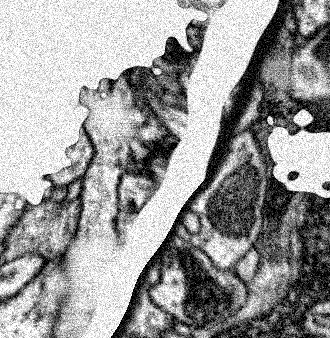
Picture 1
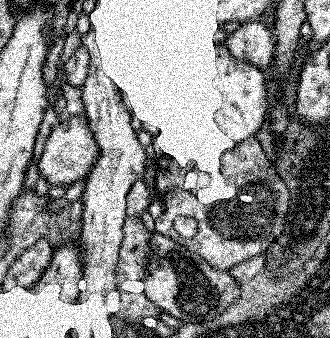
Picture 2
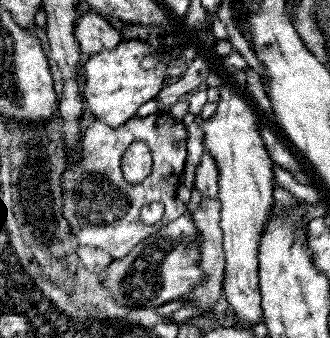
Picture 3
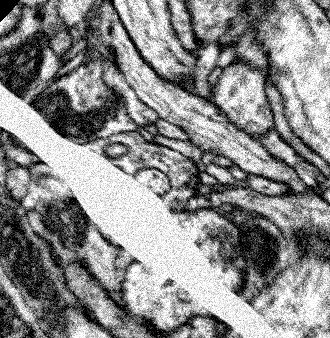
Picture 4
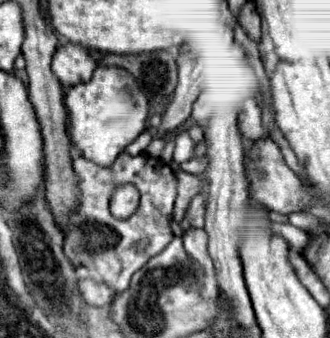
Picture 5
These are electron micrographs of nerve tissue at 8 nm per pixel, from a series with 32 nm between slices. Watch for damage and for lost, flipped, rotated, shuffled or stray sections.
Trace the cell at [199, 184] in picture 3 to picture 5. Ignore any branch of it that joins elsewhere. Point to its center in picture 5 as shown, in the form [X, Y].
[197, 208]

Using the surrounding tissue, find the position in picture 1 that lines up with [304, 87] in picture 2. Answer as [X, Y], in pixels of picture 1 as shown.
[293, 77]

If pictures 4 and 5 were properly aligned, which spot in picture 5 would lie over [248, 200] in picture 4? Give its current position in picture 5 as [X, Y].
[177, 109]

